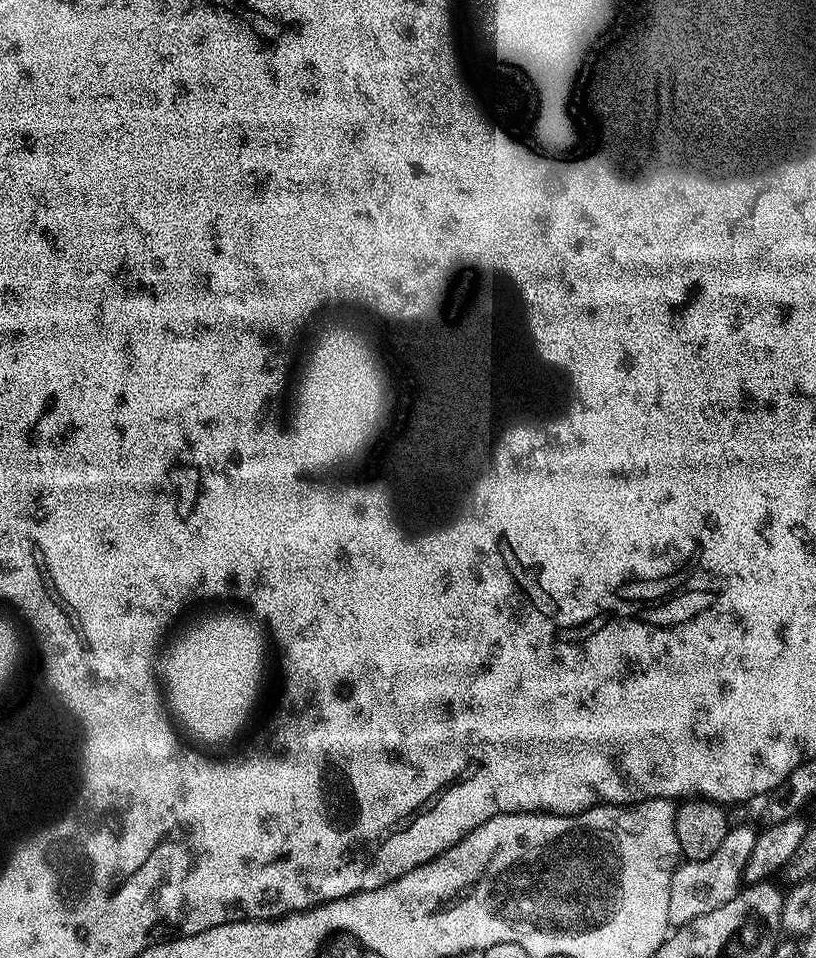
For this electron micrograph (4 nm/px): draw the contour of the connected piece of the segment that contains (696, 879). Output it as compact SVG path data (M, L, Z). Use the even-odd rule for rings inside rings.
M740 824L729 827L728 833L722 839L722 844L714 850L704 861L692 861L681 863L672 873L670 882L670 910L668 911L669 925L679 926L688 924L694 918L702 914L710 914L710 910L718 910L730 898L734 898L741 892L744 881L744 871L750 862L751 851L757 835L757 829L747 828Z

